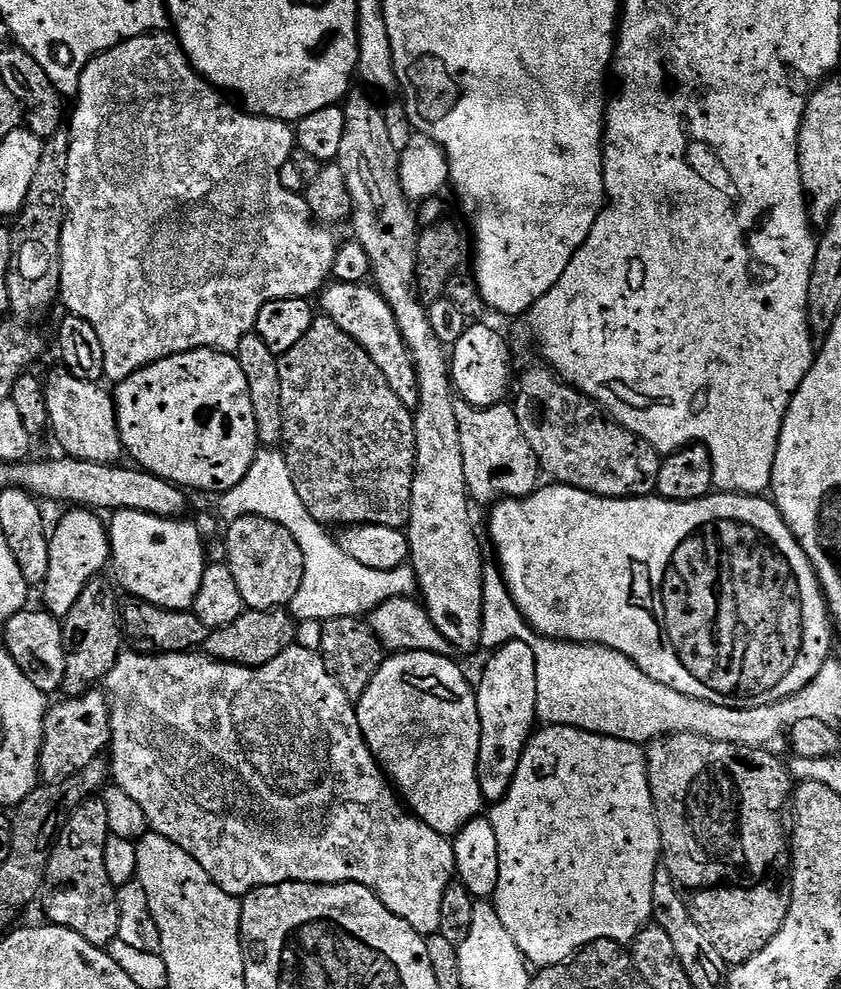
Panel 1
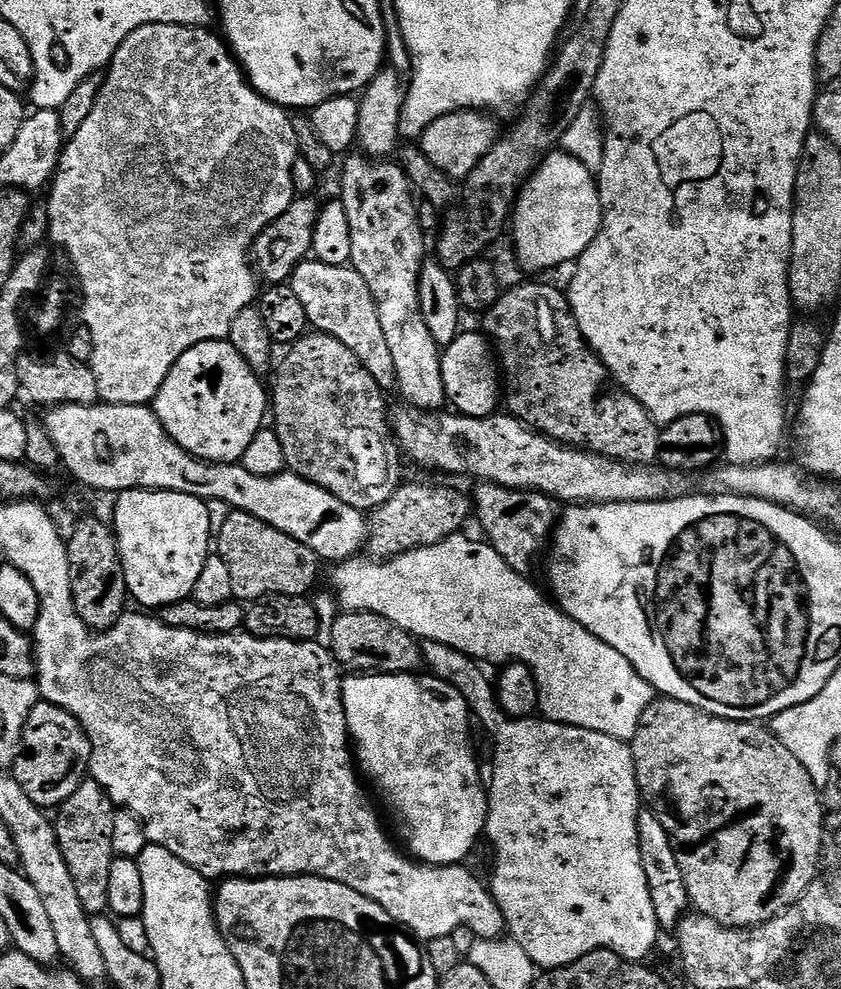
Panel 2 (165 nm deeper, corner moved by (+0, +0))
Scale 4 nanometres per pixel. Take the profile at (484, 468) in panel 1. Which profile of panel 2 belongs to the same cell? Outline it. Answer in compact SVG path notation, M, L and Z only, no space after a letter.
M480 482L475 485L474 512L480 515L483 535L509 566L518 573L531 573L532 563L540 551L549 547L558 523L557 501L545 492L530 492L526 488L503 488L500 484Z

